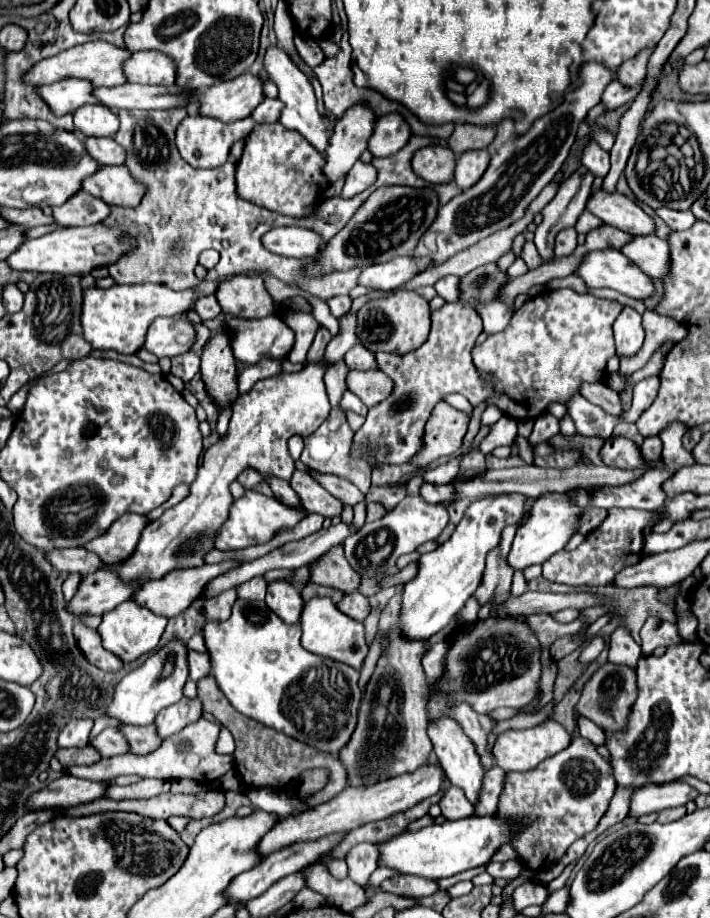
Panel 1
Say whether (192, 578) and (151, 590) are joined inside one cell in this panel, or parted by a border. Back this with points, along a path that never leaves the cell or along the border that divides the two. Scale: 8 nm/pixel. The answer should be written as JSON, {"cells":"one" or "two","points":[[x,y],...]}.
{"cells":"one","points":[[172,591]]}

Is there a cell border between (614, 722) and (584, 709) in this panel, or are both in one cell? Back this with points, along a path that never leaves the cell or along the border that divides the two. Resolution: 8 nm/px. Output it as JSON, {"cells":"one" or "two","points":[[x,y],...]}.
{"cells":"one","points":[[599,716]]}

